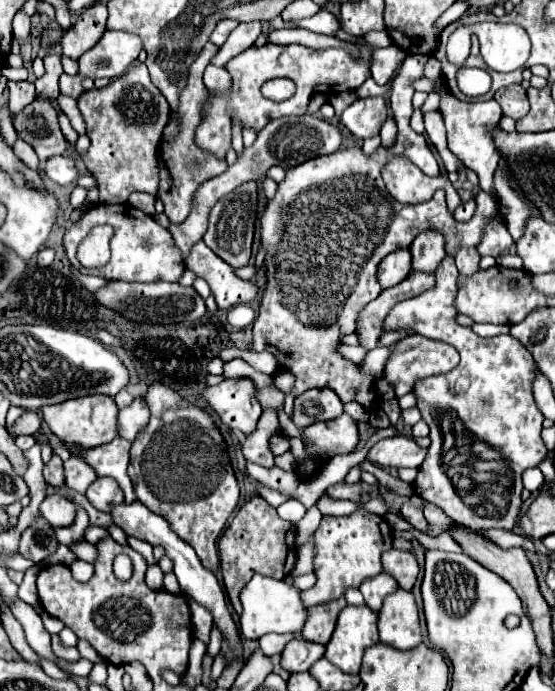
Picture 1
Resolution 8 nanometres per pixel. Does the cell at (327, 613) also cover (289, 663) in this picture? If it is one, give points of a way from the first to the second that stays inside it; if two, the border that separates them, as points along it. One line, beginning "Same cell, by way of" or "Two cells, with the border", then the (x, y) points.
Two cells, with the border (300, 636), (302, 636), (302, 638), (306, 639), (308, 642), (318, 643), (319, 645), (326, 646)

